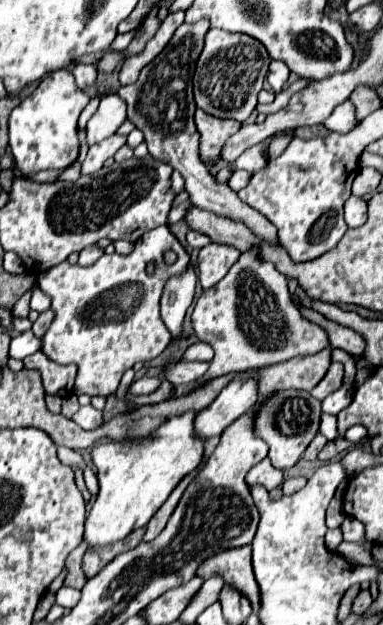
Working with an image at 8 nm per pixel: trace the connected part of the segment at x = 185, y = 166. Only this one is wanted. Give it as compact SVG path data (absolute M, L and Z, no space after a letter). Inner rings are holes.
M199 20L193 24L183 22L175 30L175 34L173 34L171 42L165 46L165 50L155 58L157 62L151 62L149 66L145 66L139 80L131 86L121 86L117 94L127 104L127 120L131 120L135 124L135 128L139 128L145 134L149 154L161 162L167 162L169 166L173 166L175 170L179 170L183 174L185 190L189 192L193 206L227 216L237 222L243 222L245 226L255 230L255 234L259 238L263 238L267 242L275 242L277 240L275 226L263 214L259 214L257 210L253 210L251 206L241 202L237 192L233 192L227 184L215 182L215 178L209 174L207 166L203 166L203 162L199 160L199 132L195 130L195 122L193 122L195 100L193 100L191 78L195 72L195 62L203 50L203 38L205 38L207 30L209 30L207 20ZM165 58L169 58L169 68L173 68L169 72L169 84L161 82L159 60L165 60Z

